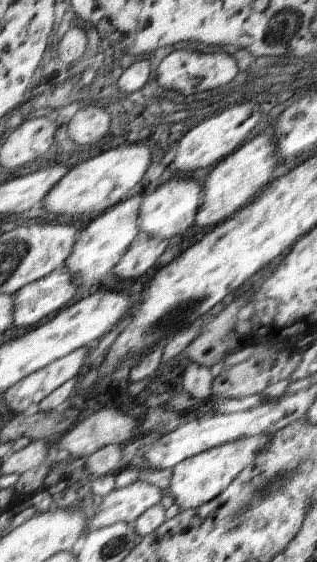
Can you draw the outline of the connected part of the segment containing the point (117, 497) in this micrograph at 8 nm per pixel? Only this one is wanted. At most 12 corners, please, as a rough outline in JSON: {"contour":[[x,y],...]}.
{"contour":[[140,480],[103,498],[92,531],[134,521],[165,499]]}

